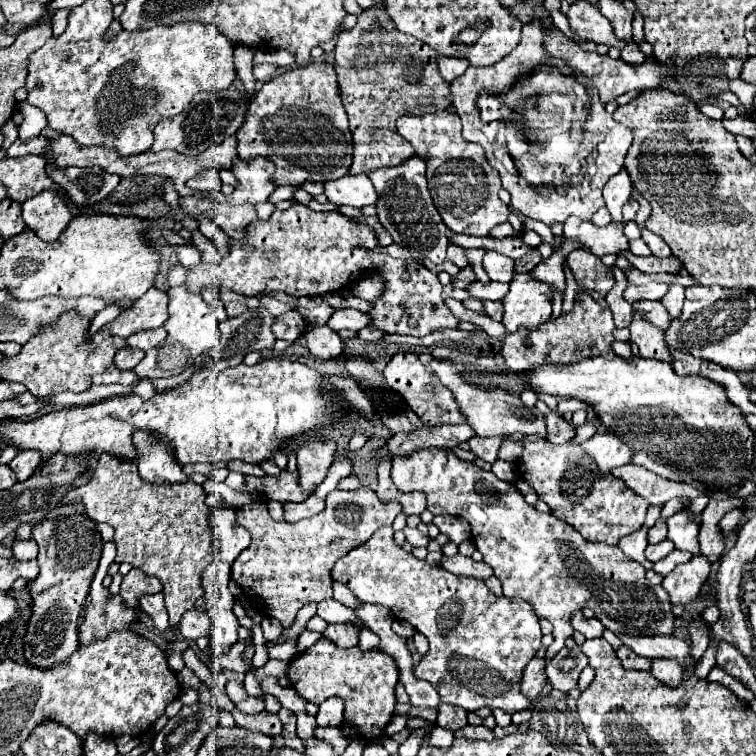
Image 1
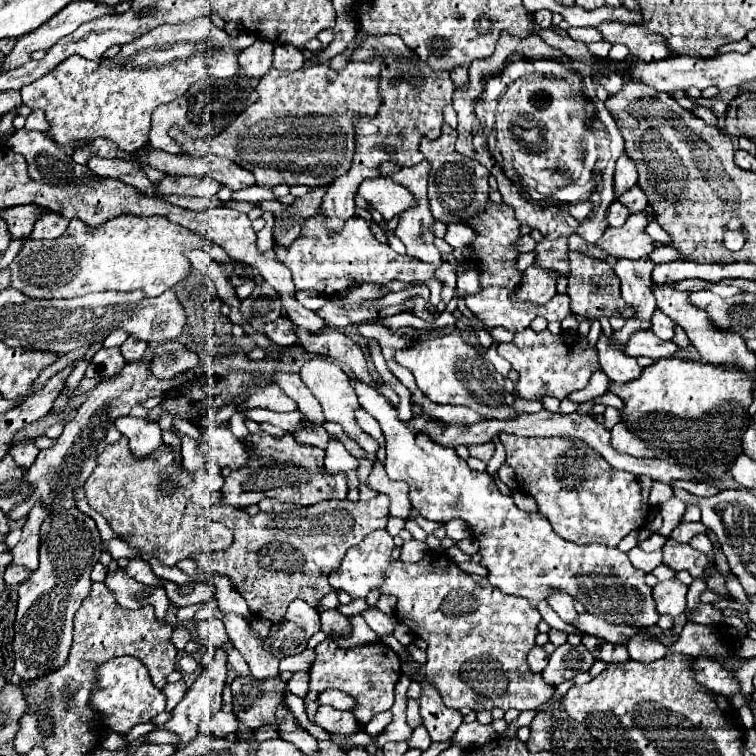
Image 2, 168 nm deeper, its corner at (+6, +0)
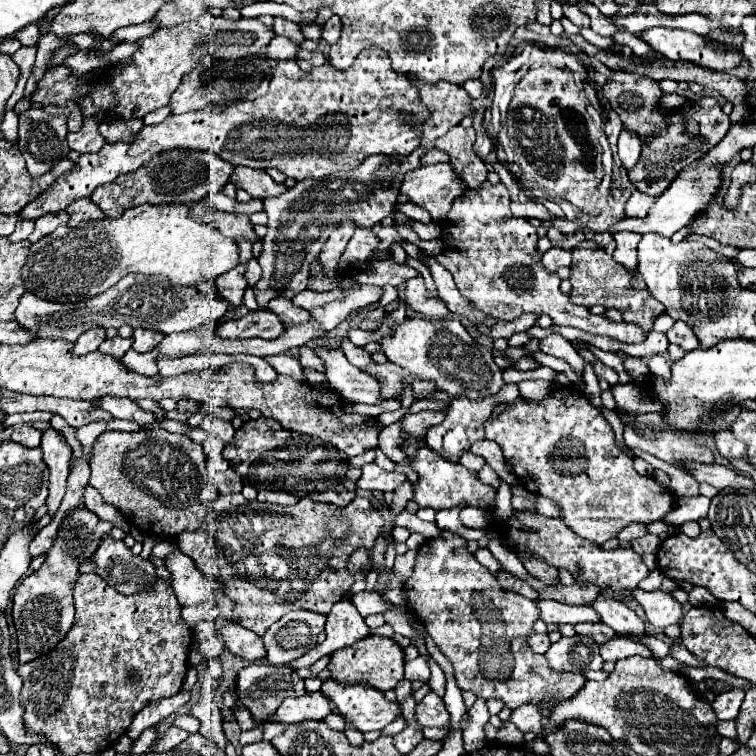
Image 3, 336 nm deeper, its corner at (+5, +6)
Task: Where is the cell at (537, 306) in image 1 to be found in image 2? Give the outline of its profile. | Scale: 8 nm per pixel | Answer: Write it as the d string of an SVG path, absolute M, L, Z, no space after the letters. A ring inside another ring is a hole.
M534 264L524 272L522 286L518 288L518 294L514 298L526 298L526 302L542 304L554 298L556 284L558 284L558 278L552 270L546 270Z

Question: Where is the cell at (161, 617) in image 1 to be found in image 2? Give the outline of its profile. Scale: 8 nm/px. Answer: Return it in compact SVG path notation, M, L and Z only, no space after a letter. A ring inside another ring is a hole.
M124 568L108 572L104 582L122 608L142 608L146 604L152 604L156 608L158 618L164 620L170 600L162 586L146 586L142 582L136 582L132 576L128 576Z

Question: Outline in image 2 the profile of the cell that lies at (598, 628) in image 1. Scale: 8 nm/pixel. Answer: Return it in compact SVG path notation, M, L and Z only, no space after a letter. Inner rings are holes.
M550 590L548 596L546 596L546 602L552 606L552 610L554 610L564 622L572 622L572 620L578 616L578 612L576 612L574 606L572 606L574 598L572 598L570 594L562 592L562 590Z

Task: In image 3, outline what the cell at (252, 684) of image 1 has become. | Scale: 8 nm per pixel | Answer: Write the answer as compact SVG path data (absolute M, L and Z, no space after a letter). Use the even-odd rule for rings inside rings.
M225 622L219 628L219 636L225 642L225 648L243 658L245 662L257 662L265 658L265 646L263 646L263 638L257 636L255 632L243 628L241 624L235 622Z

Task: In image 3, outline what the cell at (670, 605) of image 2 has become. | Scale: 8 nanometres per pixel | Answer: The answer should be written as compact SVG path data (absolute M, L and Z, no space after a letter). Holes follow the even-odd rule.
M639 590L633 594L635 600L643 606L649 622L655 628L665 628L669 624L679 624L683 618L683 606L671 596L671 592L645 592Z

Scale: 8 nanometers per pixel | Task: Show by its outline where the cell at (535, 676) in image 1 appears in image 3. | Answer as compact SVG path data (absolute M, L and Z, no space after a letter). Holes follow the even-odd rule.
M531 632L531 636L529 636L529 646L531 646L531 650L533 652L537 652L537 654L545 654L547 652L547 648L549 648L549 636L547 634L537 634L537 632Z

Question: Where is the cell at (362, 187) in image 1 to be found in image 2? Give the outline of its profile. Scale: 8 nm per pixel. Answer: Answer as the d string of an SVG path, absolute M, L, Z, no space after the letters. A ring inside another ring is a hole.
M382 176L362 182L358 194L362 194L362 198L366 198L366 202L370 202L386 220L416 206L416 198L408 188L398 186L398 182Z

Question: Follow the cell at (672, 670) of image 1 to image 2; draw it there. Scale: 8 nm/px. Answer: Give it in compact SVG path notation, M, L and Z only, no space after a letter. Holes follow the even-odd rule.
M638 632L636 636L632 636L626 642L626 650L628 650L628 654L630 654L632 660L650 664L652 660L658 660L658 658L666 656L668 648L657 640L646 638L646 636L642 636Z

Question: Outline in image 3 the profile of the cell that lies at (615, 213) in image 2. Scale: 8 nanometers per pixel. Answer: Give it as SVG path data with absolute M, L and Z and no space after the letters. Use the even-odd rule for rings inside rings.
M633 192L631 198L625 202L625 216L643 218L643 216L647 216L647 210L653 206L653 202L655 202L655 198L645 196L641 192Z

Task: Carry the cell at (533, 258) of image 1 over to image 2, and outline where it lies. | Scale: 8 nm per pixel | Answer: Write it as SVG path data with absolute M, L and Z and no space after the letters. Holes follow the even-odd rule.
M544 238L542 242L538 242L536 246L538 252L538 266L548 266L554 268L556 272L560 272L562 276L570 276L570 266L568 266L568 240L566 238L558 238L558 240L548 240Z

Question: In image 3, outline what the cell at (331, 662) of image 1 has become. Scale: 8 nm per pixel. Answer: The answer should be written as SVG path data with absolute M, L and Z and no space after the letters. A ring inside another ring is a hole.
M367 636L351 646L345 646L333 654L329 654L327 670L333 680L339 680L341 684L371 684L379 692L395 690L397 682L403 680L403 648L393 642L391 638L383 636Z

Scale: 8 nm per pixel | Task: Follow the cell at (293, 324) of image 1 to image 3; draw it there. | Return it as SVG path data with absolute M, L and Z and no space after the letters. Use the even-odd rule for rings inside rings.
M259 310L259 312L247 312L245 316L227 320L221 326L215 326L215 334L221 334L221 338L279 338L285 332L283 322L275 312Z

